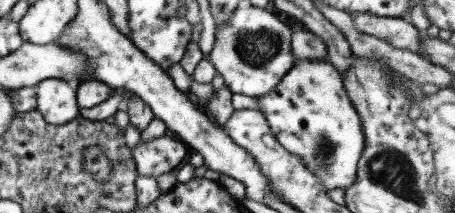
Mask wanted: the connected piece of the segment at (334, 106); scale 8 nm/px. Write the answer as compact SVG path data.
M295 58L294 65L292 69L288 71L288 74L282 77L282 80L276 85L276 88L265 94L264 96L257 97L259 104L262 106L262 114L265 116L271 131L275 134L276 140L292 154L295 154L298 158L301 158L304 161L304 164L323 182L323 189L327 192L329 190L334 190L334 188L347 189L349 186L352 186L352 183L356 180L357 175L357 164L361 159L362 151L365 147L365 134L362 126L361 118L356 112L353 102L350 100L350 97L347 95L346 89L343 85L343 78L338 73L338 70L330 63L328 58L317 58L316 61L311 58Z

